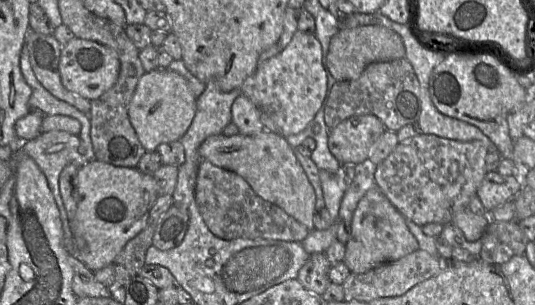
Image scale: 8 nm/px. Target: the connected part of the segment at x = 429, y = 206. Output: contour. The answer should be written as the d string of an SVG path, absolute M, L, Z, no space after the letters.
M420 134L399 142L392 153L374 168L375 186L405 219L421 227L429 223L450 224L454 216L466 209L472 196L476 195L487 173L487 153L487 148L480 141L462 142L432 134Z

